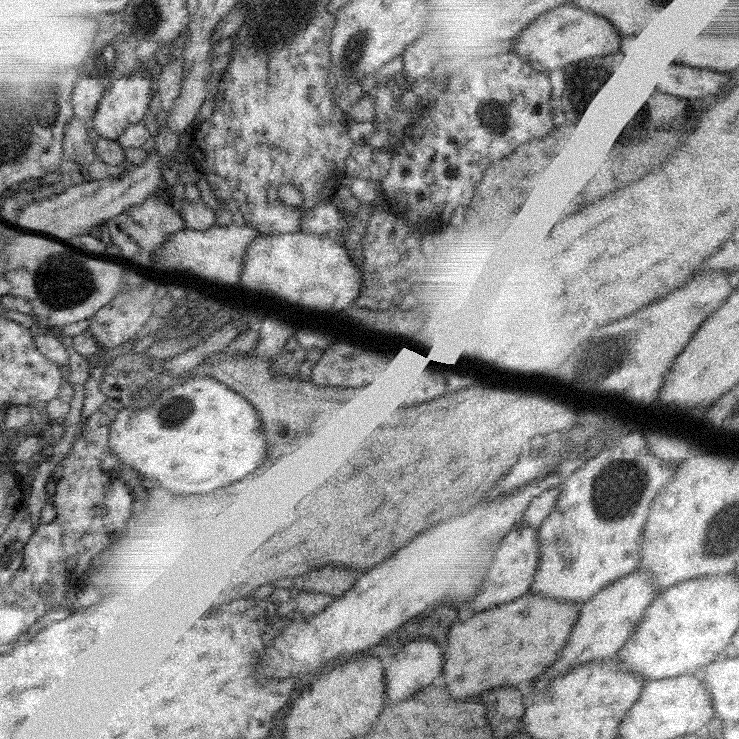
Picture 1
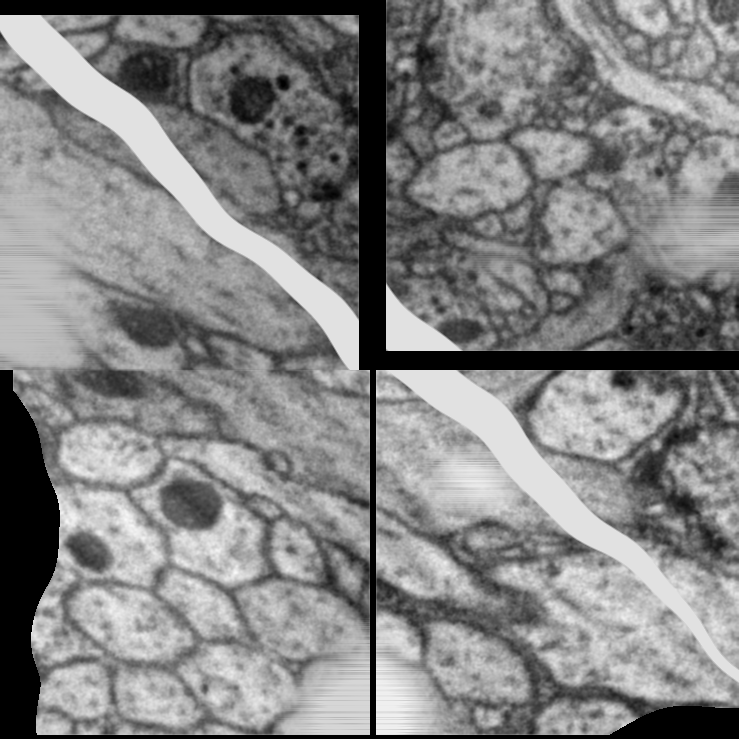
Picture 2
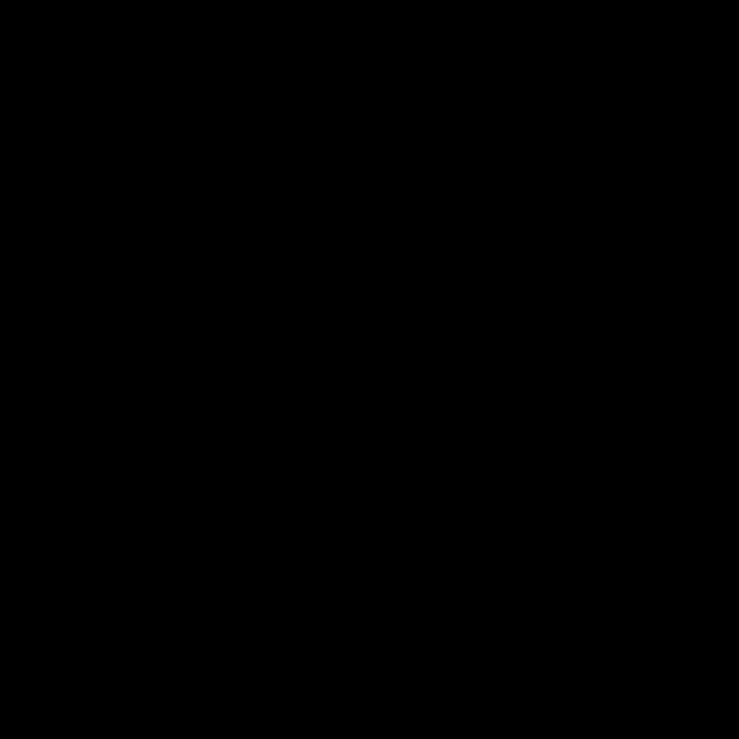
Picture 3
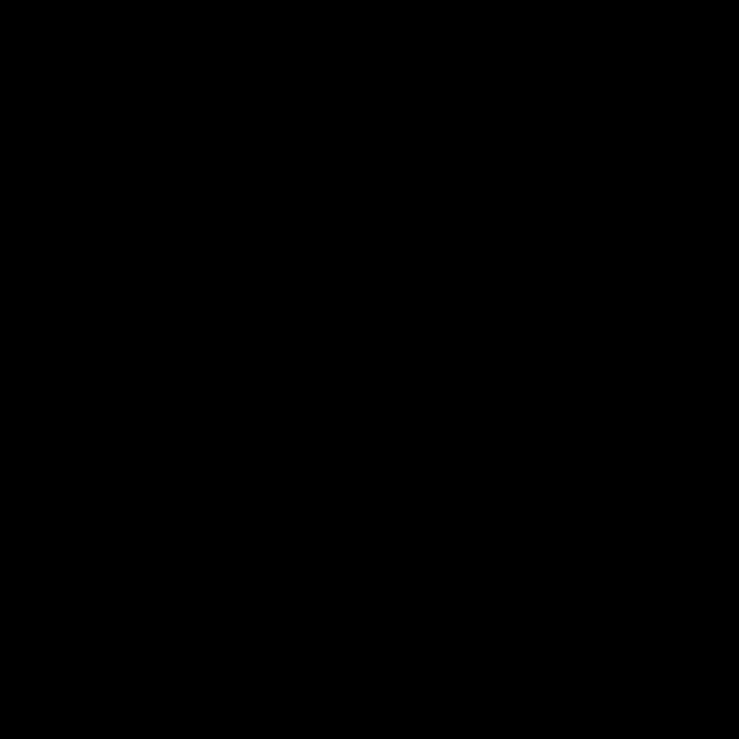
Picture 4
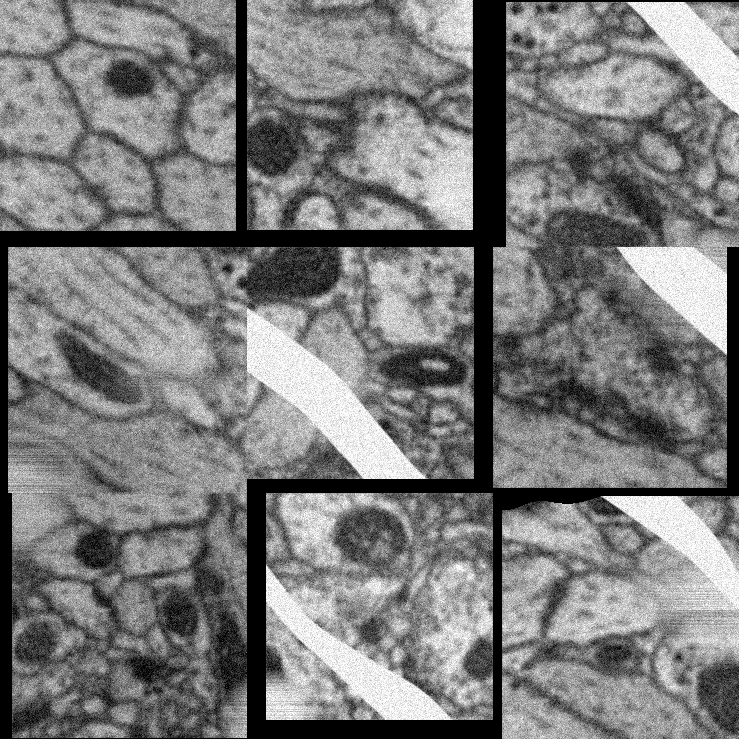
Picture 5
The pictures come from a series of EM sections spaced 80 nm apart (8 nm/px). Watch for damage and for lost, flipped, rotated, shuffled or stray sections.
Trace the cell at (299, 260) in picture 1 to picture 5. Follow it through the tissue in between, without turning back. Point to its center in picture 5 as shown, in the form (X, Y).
(625, 86)

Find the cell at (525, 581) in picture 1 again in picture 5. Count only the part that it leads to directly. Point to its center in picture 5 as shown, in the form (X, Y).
(220, 120)

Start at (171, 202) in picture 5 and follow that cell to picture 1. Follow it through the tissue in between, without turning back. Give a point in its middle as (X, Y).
(513, 645)

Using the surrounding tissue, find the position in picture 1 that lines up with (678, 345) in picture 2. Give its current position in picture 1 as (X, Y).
(135, 398)

